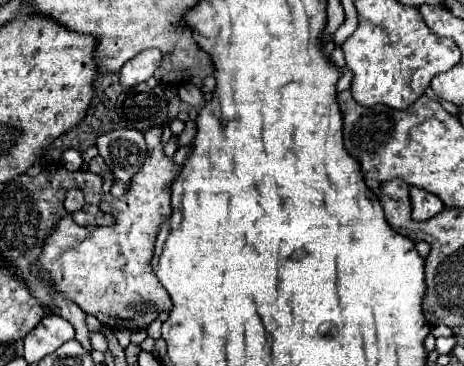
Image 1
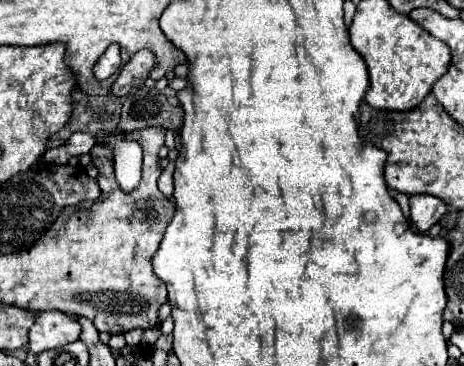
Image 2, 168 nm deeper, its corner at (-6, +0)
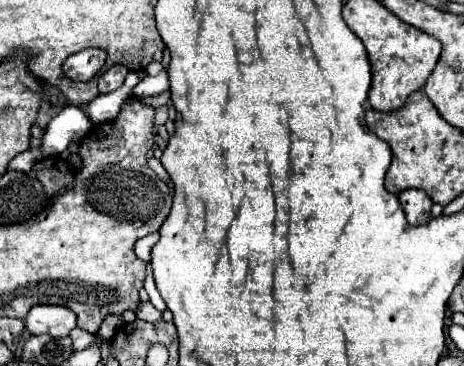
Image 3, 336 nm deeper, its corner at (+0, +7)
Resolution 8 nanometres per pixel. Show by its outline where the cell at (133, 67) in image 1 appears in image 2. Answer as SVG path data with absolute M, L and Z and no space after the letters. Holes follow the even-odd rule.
M147 50L137 52L127 64L123 64L111 92L115 96L123 96L129 92L129 88L141 86L149 78L149 72L153 66L155 66L155 54L153 52L147 52Z

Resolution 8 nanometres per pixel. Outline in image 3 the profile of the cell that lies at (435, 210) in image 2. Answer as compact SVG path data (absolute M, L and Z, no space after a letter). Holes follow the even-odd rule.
M407 189L397 195L401 199L401 207L405 211L409 225L425 225L431 219L431 197L419 189Z

